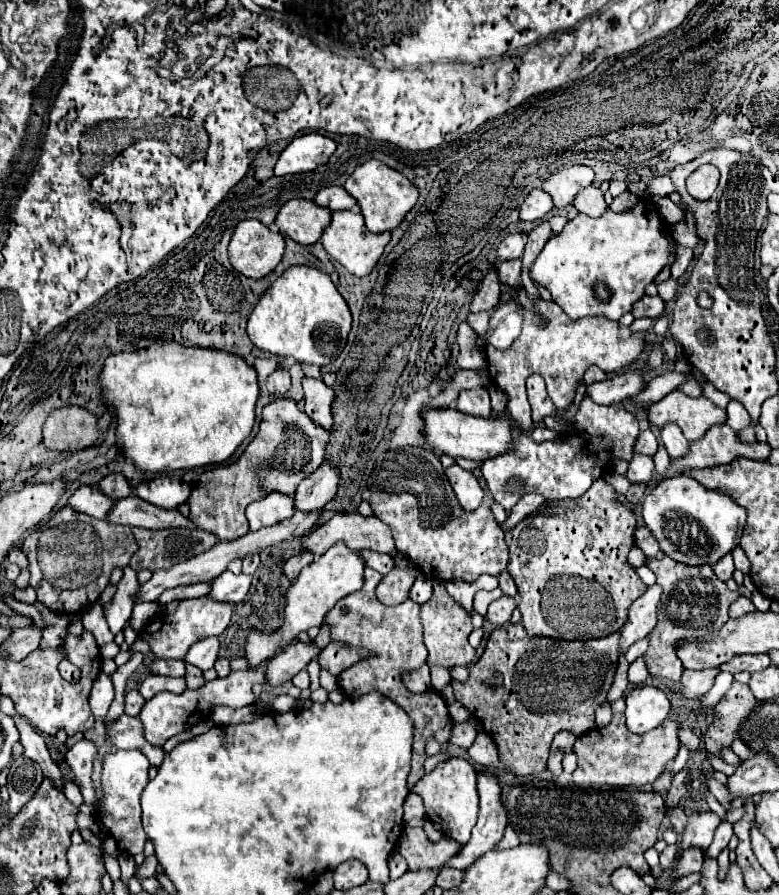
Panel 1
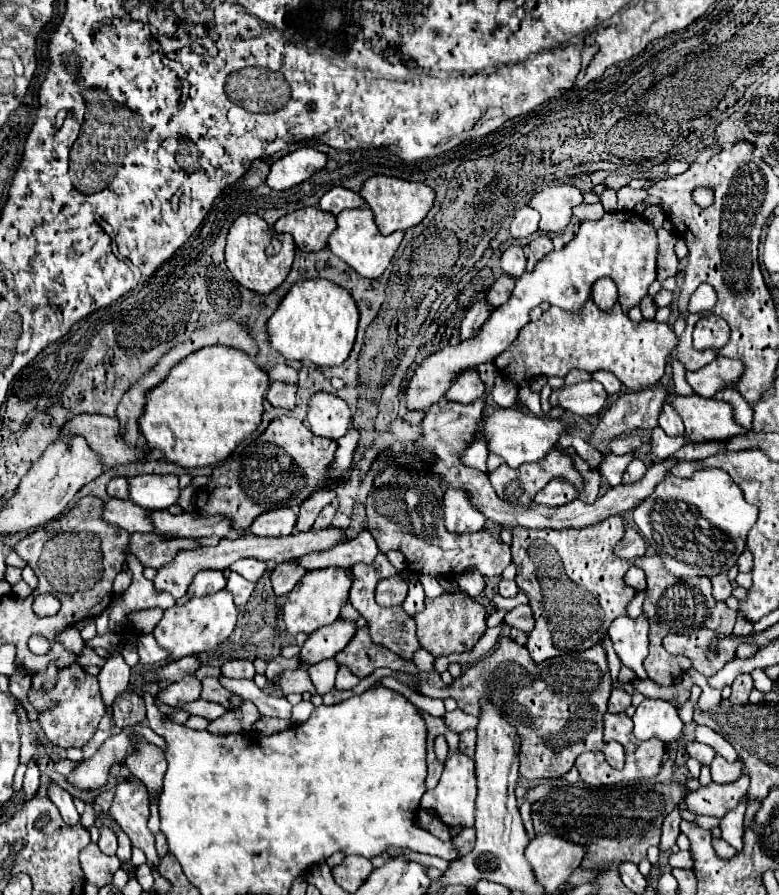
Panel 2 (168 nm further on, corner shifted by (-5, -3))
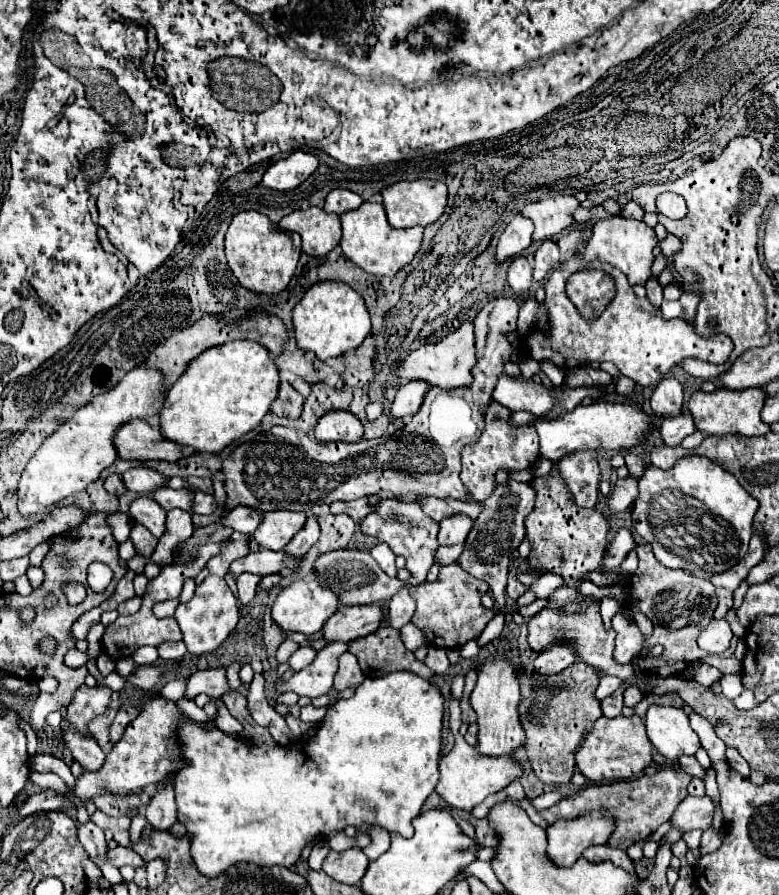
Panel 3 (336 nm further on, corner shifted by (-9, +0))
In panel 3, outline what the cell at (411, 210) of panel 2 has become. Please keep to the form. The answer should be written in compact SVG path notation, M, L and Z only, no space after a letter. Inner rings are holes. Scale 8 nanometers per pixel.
M417 179L417 181L399 181L381 191L383 195L383 207L387 213L387 219L391 227L405 229L415 225L429 225L439 217L447 205L447 185L441 181L429 181L429 179Z

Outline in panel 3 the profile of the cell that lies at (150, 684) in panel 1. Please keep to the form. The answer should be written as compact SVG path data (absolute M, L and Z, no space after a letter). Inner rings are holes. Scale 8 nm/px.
M217 667L217 669L205 669L205 671L197 671L187 679L187 689L185 689L185 699L195 699L199 693L209 695L211 699L221 697L225 691L229 689L227 685L227 677L225 677L225 669Z

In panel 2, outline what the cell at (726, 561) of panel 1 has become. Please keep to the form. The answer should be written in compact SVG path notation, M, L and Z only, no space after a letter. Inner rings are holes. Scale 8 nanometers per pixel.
M719 574L719 576L711 578L711 582L713 582L713 598L717 602L725 602L731 596L731 590L733 590L729 580L727 580L727 574Z

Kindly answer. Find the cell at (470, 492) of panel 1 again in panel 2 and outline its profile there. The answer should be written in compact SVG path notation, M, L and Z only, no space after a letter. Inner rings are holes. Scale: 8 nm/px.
M449 488L443 496L443 512L445 512L445 528L451 534L467 534L483 530L485 516L479 510L471 510L471 502L459 490Z

